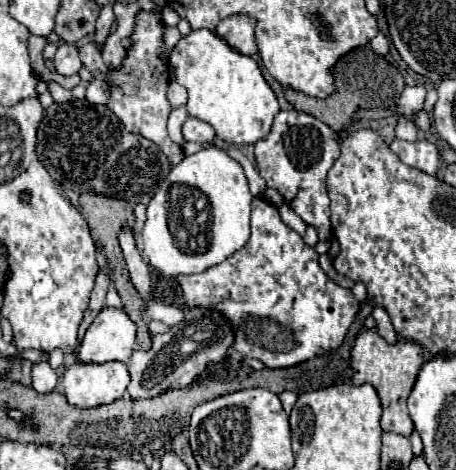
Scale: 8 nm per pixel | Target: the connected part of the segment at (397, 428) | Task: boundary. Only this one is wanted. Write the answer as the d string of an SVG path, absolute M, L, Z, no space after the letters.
M363 329L351 347L351 367L353 367L353 383L363 385L371 383L381 399L383 405L383 417L381 427L383 431L395 431L399 435L411 435L413 421L407 413L407 395L411 393L411 387L415 383L415 375L419 373L419 367L423 365L423 349L421 345L413 341L397 341L387 343L377 329Z

